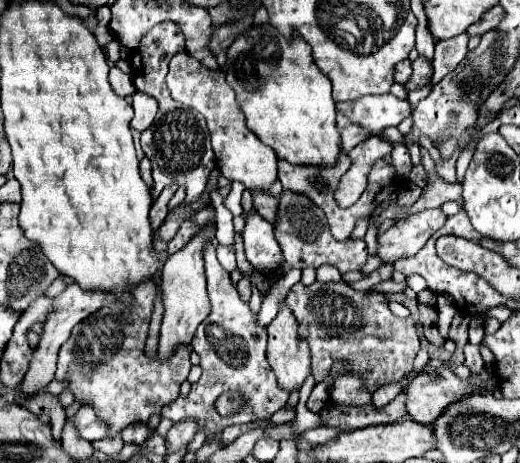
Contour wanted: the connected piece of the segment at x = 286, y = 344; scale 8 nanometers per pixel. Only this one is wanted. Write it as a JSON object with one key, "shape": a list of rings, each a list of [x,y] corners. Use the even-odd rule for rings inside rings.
{"shape":[[[279,302],[279,312],[275,320],[267,326],[269,344],[267,360],[273,368],[277,380],[285,390],[301,388],[303,380],[311,372],[309,368],[309,346],[297,334],[297,320],[289,306]]]}

